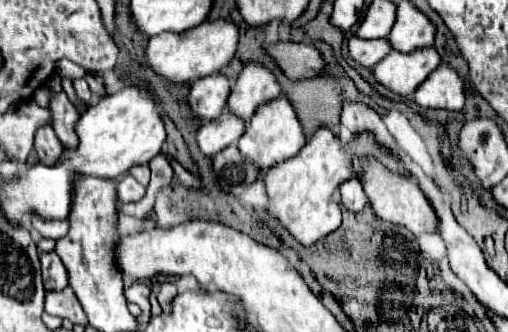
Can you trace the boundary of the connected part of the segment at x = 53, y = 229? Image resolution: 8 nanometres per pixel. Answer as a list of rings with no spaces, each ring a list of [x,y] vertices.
[[[33,218],[33,228],[43,236],[43,238],[61,238],[67,234],[69,230],[69,222],[63,220],[63,222],[43,222],[43,218]]]

